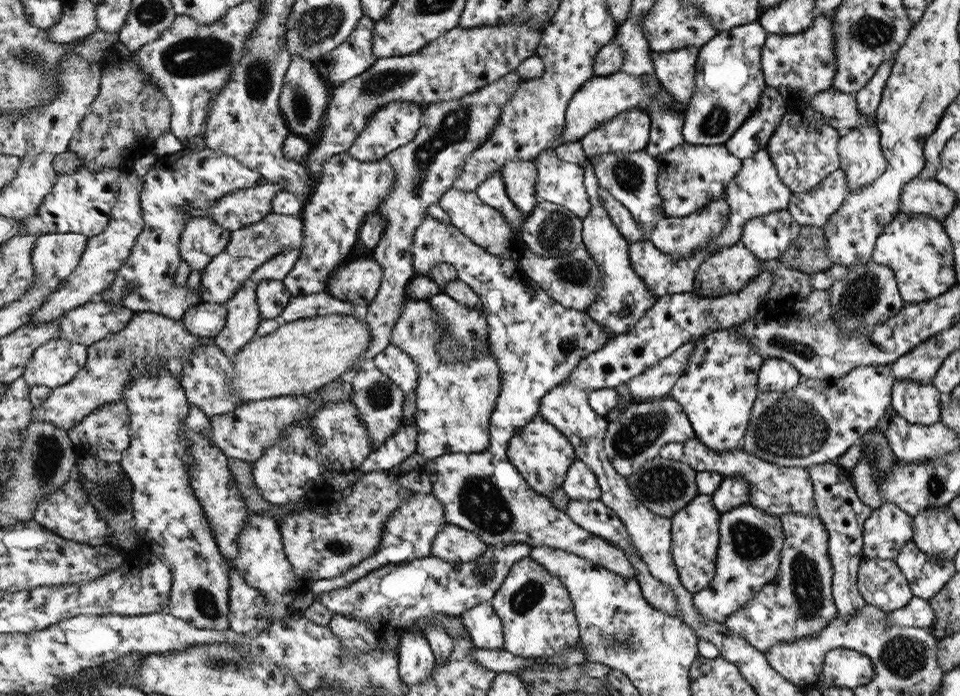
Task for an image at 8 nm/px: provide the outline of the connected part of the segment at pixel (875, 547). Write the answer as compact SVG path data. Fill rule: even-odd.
M883 501L878 508L871 509L863 528L863 557L880 560L895 560L902 553L903 547L914 539L913 516L896 503Z

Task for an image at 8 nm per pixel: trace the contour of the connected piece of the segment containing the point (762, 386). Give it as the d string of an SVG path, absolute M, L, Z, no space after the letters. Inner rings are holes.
M769 358L763 361L759 370L758 389L760 392L776 391L779 393L794 389L799 383L800 373L792 364L781 358Z

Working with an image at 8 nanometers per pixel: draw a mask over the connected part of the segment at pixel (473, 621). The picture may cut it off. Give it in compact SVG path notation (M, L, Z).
M490 602L480 603L465 611L460 617L475 648L486 650L502 650L504 648L503 621L495 613Z

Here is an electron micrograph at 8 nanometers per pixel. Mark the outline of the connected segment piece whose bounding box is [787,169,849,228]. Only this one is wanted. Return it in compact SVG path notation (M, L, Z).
M835 170L808 192L795 193L787 210L801 225L822 226L842 208L849 188L843 170Z

